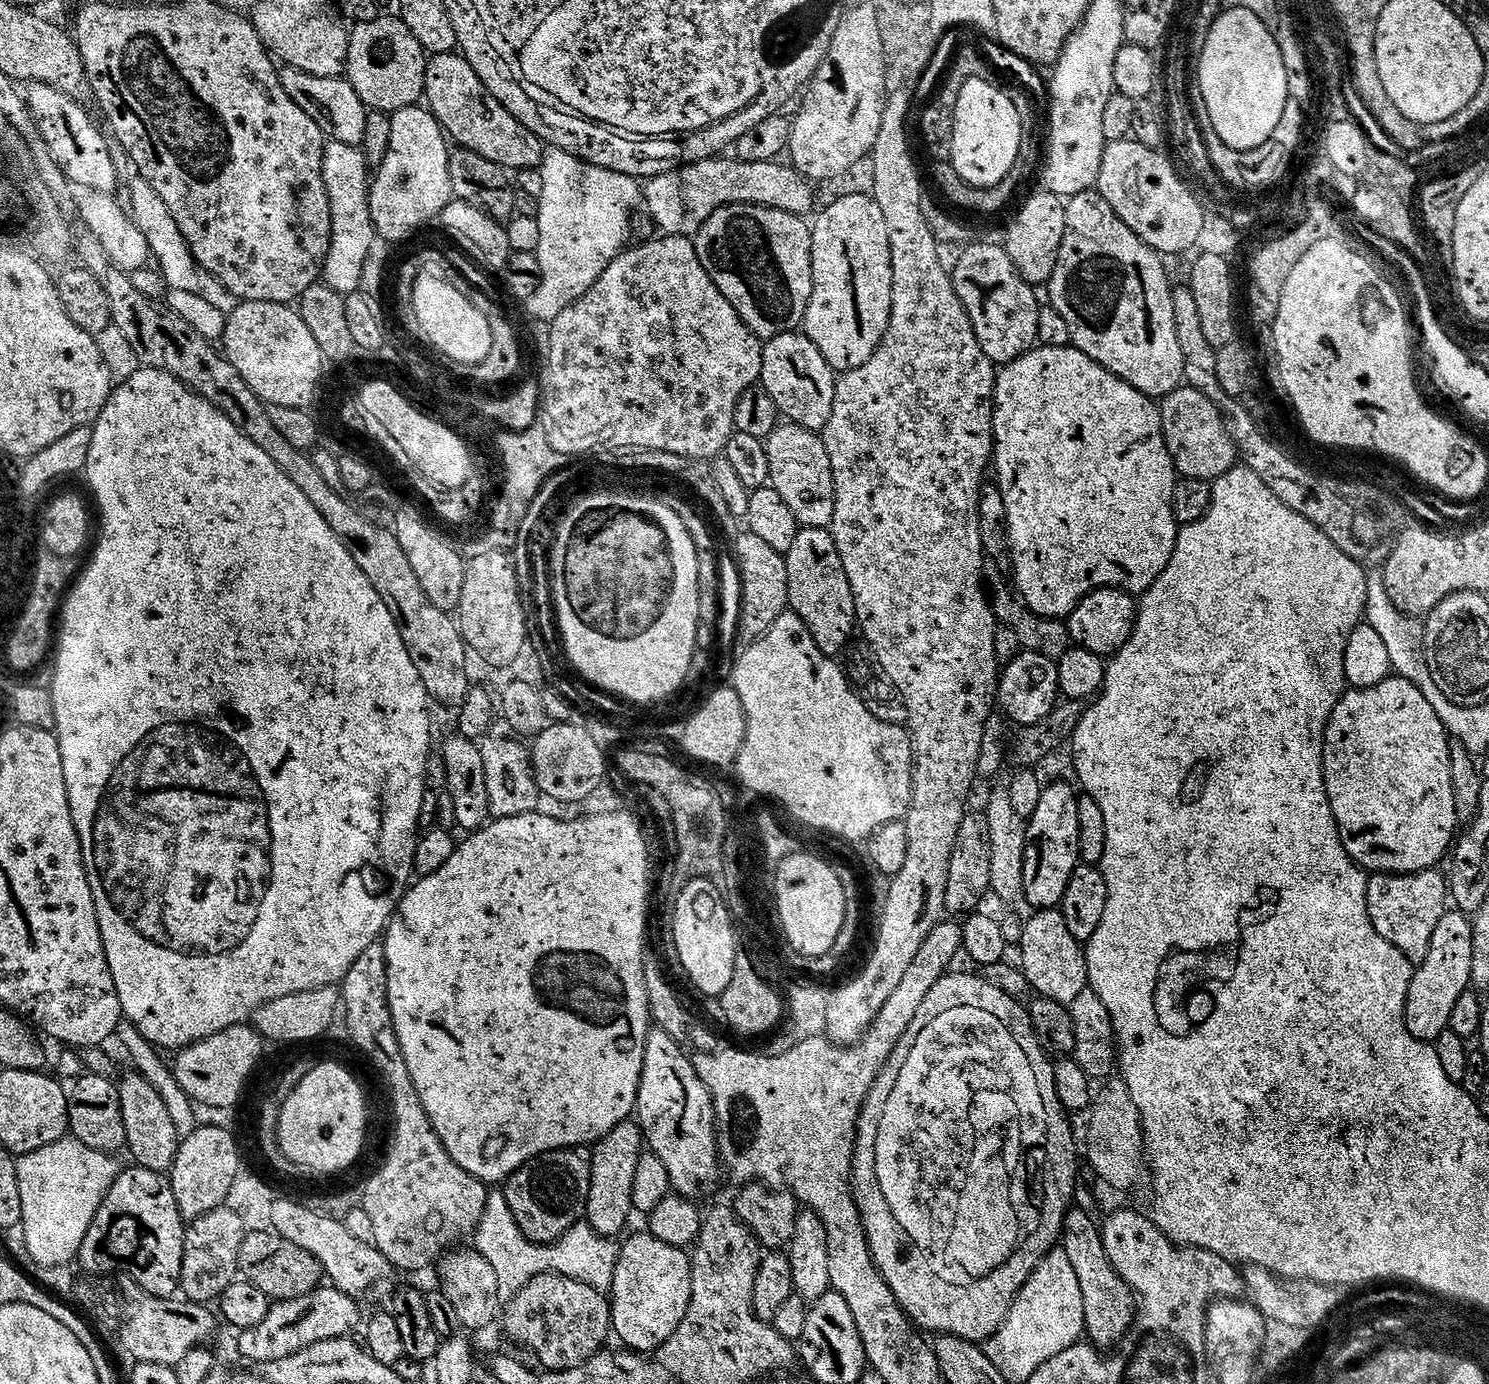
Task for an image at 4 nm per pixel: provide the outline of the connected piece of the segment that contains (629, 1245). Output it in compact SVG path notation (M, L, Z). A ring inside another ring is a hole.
M647 1230L636 1232L625 1244L621 1243L616 1258L614 1282L610 1293L612 1306L611 1331L621 1340L625 1349L637 1354L652 1354L660 1348L670 1334L674 1333L686 1315L690 1306L690 1266L689 1253L682 1248L666 1246L666 1242L658 1242Z

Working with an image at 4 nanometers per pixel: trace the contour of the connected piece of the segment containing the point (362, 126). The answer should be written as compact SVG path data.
M287 66L279 69L282 90L318 122L328 140L337 140L347 144L363 145L364 135L368 132L369 109L358 98L358 94L352 89L347 79L331 76L330 78L318 78L314 74L306 74L297 68Z

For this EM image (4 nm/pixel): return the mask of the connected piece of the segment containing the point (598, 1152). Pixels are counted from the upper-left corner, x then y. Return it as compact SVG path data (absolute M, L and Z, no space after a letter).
M625 1122L614 1126L602 1139L597 1140L591 1149L586 1223L599 1236L619 1237L619 1232L628 1224L628 1215L633 1215L634 1170L638 1168L638 1158L644 1147L639 1123Z

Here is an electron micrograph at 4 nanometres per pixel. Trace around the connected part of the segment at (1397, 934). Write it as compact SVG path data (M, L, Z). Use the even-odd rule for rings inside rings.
M1440 870L1376 874L1369 879L1366 890L1368 917L1374 930L1378 930L1390 946L1398 946L1398 950L1413 962L1424 960L1434 926L1444 916L1449 900L1448 881Z

